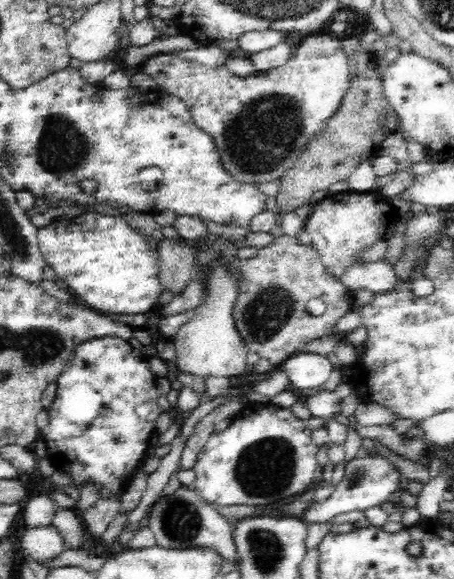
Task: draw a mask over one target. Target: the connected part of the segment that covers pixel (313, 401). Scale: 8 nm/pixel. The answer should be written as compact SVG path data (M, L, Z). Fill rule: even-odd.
M348 382L339 383L334 391L322 391L318 394L303 398L310 416L321 418L325 423L341 418L341 399L353 391Z

